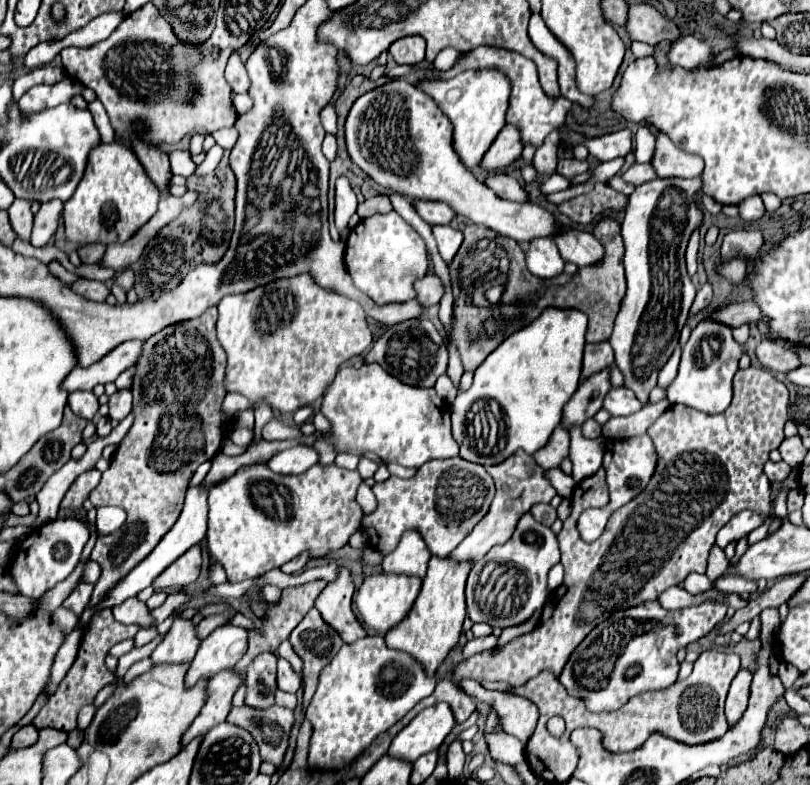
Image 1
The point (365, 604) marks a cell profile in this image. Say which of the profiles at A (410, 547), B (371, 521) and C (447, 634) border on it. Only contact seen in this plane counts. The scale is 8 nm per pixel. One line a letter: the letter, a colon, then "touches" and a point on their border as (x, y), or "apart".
A: touches (400, 574)
B: apart
C: touches (410, 609)

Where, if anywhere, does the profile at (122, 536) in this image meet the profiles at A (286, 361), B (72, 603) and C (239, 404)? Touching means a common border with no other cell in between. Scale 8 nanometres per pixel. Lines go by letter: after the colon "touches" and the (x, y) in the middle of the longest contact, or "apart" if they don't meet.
A: touches (222, 349)
B: touches (90, 597)
C: touches (221, 407)

